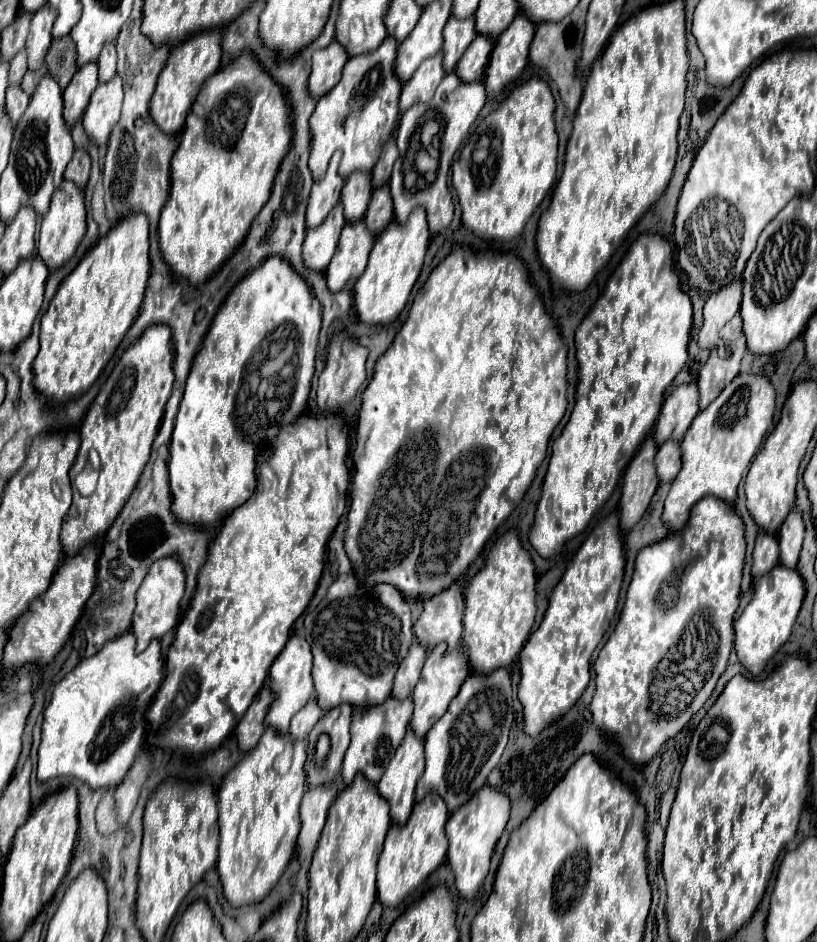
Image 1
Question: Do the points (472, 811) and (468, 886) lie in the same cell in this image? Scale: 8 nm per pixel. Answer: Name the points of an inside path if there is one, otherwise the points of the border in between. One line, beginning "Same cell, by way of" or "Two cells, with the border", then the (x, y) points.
Same cell, by way of (476, 819), (482, 827), (466, 874)

